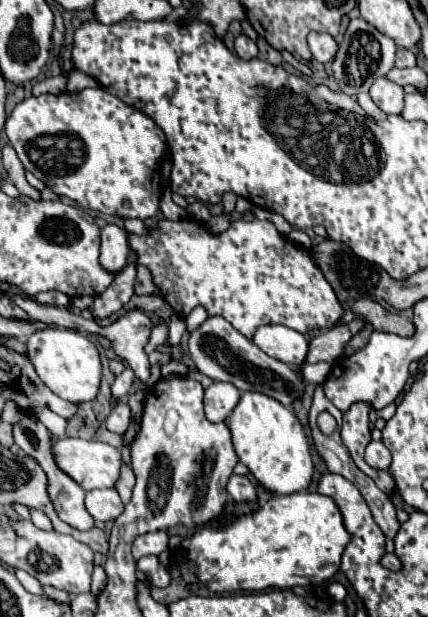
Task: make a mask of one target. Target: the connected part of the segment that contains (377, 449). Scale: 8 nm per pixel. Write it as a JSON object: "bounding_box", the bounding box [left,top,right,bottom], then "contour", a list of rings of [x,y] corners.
{"bounding_box":[365,441,391,469],"contour":[[[371,441],[365,449],[365,461],[373,469],[389,469],[391,465],[391,453],[381,441]]]}

